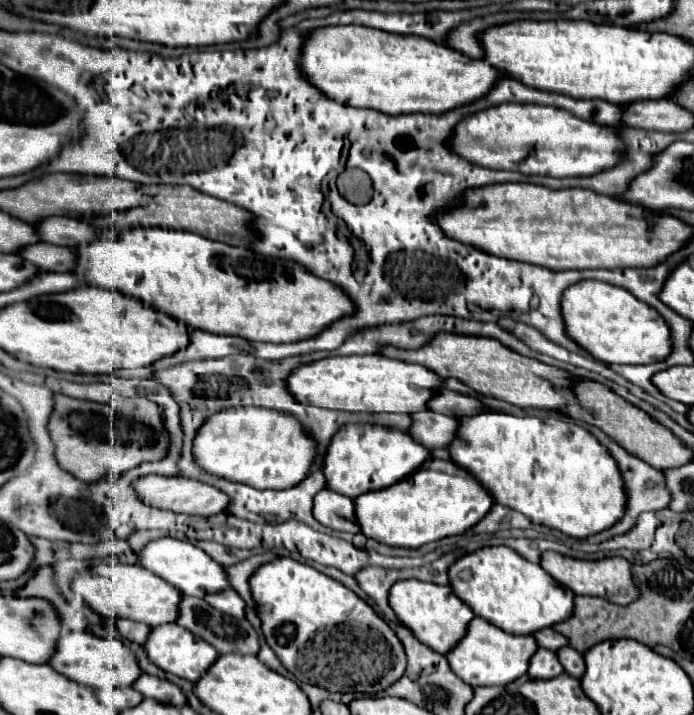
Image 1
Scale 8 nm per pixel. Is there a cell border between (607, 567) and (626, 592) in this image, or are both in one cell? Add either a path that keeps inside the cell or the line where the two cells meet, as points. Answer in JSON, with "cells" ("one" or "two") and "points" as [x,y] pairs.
{"cells":"one","points":[[618,578]]}

